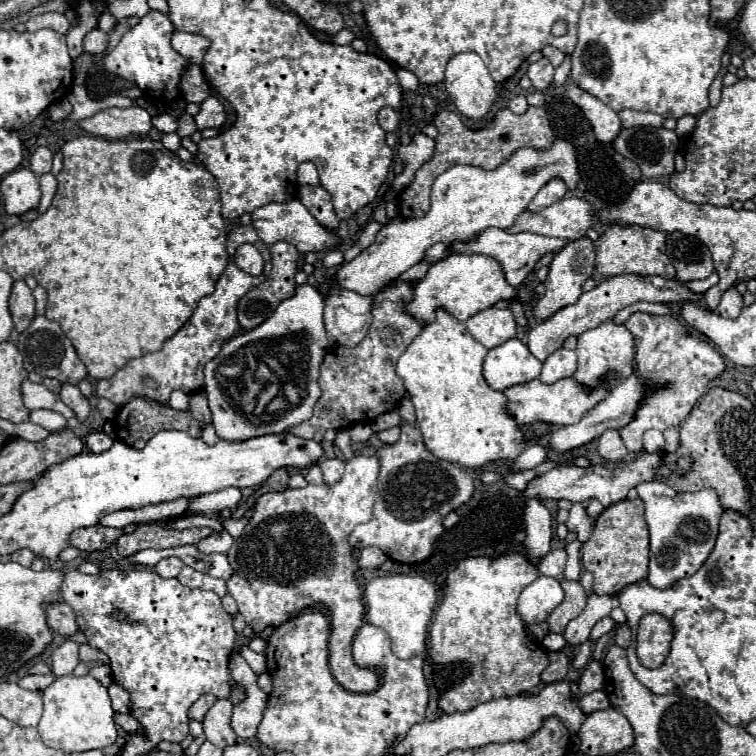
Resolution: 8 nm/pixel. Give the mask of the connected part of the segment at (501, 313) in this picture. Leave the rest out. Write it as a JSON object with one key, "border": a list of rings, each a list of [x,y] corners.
{"border":[[[489,307],[467,319],[467,331],[487,349],[493,349],[507,339],[513,339],[517,333],[515,317],[509,309]]]}

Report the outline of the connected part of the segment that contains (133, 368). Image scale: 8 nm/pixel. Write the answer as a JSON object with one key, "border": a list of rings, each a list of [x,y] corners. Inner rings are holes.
{"border":[[[243,225],[243,227],[237,227],[229,233],[227,237],[227,253],[231,257],[231,263],[227,265],[227,269],[223,271],[223,275],[219,277],[217,285],[215,285],[215,293],[201,299],[197,309],[193,311],[191,319],[171,337],[165,341],[165,345],[155,351],[155,353],[147,353],[143,357],[137,357],[137,359],[131,359],[125,363],[123,369],[119,369],[113,377],[109,379],[101,379],[97,383],[97,389],[95,389],[95,395],[97,397],[105,397],[109,399],[111,403],[115,403],[117,407],[129,403],[133,397],[145,397],[145,399],[151,399],[151,401],[157,401],[161,405],[167,405],[169,403],[169,395],[173,391],[183,391],[187,395],[195,395],[199,391],[203,391],[203,367],[207,361],[211,361],[223,347],[223,343],[227,339],[231,339],[237,331],[239,331],[239,321],[237,321],[237,305],[239,305],[239,299],[251,291],[253,287],[257,287],[259,283],[263,283],[267,277],[269,277],[269,271],[271,271],[271,255],[269,255],[269,247],[261,243],[261,239],[257,237],[255,229],[251,225]],[[243,243],[251,243],[255,245],[261,255],[263,255],[263,261],[265,261],[265,269],[261,275],[253,277],[245,271],[241,271],[235,263],[233,263],[233,255],[235,255],[235,249]]]}

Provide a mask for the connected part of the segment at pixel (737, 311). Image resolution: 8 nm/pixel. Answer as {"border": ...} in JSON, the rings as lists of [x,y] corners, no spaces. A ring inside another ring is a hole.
{"border":[[[735,287],[727,289],[719,301],[719,307],[717,307],[719,315],[729,317],[729,319],[737,319],[741,315],[741,309],[743,309],[743,299],[737,293],[737,289]]]}

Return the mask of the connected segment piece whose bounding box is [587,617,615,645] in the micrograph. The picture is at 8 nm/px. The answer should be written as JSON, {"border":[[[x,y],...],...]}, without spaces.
{"border":[[[603,617],[599,623],[595,623],[595,627],[593,627],[591,635],[589,635],[589,641],[587,641],[587,645],[591,645],[593,641],[597,641],[599,637],[607,635],[607,633],[609,633],[613,627],[615,627],[615,621],[613,621],[611,617]]]}

